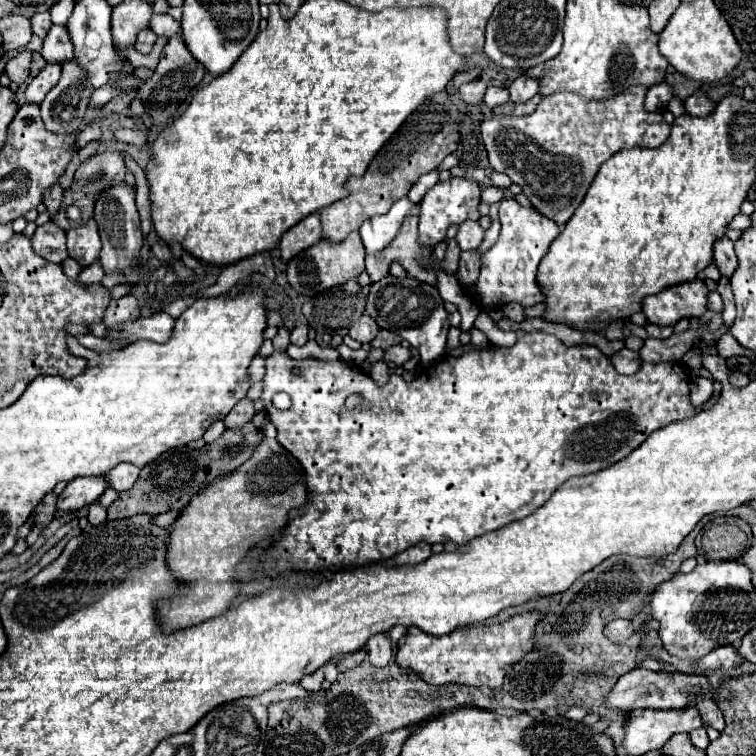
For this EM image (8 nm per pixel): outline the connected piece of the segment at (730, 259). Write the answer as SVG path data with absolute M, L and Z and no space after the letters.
M723 237L715 243L715 255L713 255L721 275L731 277L733 271L737 269L737 255L733 251L733 243L729 241L729 237Z

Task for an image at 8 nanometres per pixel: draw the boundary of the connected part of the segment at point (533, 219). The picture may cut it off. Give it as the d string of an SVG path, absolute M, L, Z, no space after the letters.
M503 199L499 215L505 215L505 221L497 243L481 257L481 275L475 287L471 287L477 295L475 299L483 309L501 309L501 305L507 303L519 303L523 307L537 305L545 301L541 285L537 283L537 267L549 251L551 241L559 235L559 227L533 207L521 207L515 199Z

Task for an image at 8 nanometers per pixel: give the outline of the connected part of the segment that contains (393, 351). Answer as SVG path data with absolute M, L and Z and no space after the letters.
M393 345L385 351L385 361L391 361L395 365L403 365L411 359L411 349L409 347L403 347L403 345Z

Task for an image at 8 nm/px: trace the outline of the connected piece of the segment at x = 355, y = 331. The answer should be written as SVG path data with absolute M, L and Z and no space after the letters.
M363 315L359 321L351 323L349 337L355 339L355 341L359 341L359 343L371 343L375 339L377 331L379 331L377 323L369 315Z

